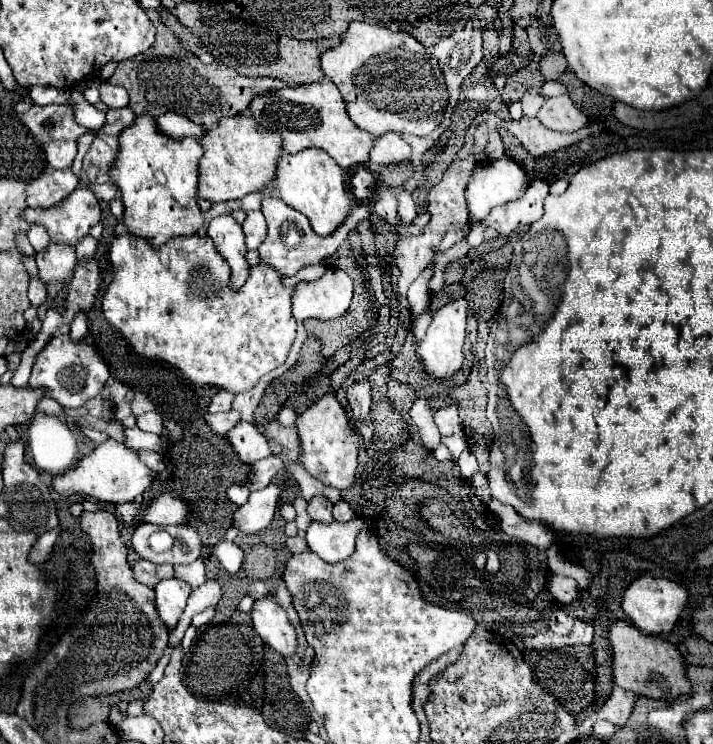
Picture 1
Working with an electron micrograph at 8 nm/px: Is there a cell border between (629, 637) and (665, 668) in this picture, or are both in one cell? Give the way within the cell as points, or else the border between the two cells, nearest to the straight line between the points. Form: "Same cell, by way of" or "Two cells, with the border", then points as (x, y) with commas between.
Same cell, by way of (643, 658)

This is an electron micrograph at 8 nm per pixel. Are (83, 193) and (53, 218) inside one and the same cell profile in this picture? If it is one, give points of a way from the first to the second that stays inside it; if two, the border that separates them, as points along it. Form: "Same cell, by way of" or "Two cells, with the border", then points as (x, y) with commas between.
Same cell, by way of (68, 208)

